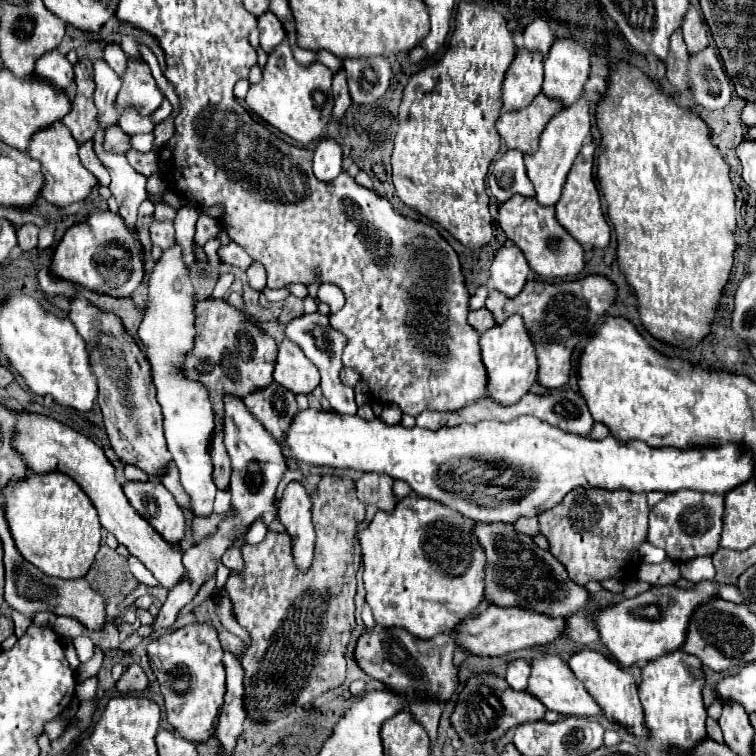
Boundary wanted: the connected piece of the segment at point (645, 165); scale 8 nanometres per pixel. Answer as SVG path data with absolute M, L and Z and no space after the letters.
M616 62L616 68L610 72L610 80L608 80L608 94L602 98L602 102L598 104L596 110L596 120L598 120L598 128L602 132L602 148L600 148L600 158L598 158L598 182L600 188L604 192L606 204L608 204L608 218L614 226L616 232L616 260L618 266L622 270L622 274L626 276L628 286L634 290L636 296L636 306L640 312L640 322L642 326L658 340L670 344L670 346L680 346L680 344L698 344L702 342L702 338L706 338L710 334L710 326L714 322L714 314L716 308L720 306L720 298L722 298L722 290L730 278L730 270L732 270L732 262L734 262L734 250L736 250L736 194L734 194L734 184L728 176L728 164L724 162L720 150L712 144L710 138L710 130L708 126L690 110L676 106L676 102L672 98L666 98L660 88L656 84L652 84L652 80L648 80L644 74L640 74L636 68L632 68L626 62Z

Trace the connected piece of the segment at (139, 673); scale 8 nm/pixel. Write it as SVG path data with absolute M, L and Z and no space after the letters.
M130 664L126 668L126 672L122 674L122 678L118 680L118 690L122 694L130 694L130 692L142 692L148 686L148 678L144 674L144 670L138 664Z

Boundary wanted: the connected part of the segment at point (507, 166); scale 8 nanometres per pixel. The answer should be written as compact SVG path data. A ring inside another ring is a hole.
M506 150L490 168L488 188L492 196L502 204L514 194L534 196L534 186L526 176L522 154L516 150Z

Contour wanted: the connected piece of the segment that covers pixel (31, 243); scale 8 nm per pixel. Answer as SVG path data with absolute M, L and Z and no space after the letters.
M24 224L22 228L18 228L18 246L22 248L22 252L30 252L32 248L36 248L36 244L38 244L38 226Z

